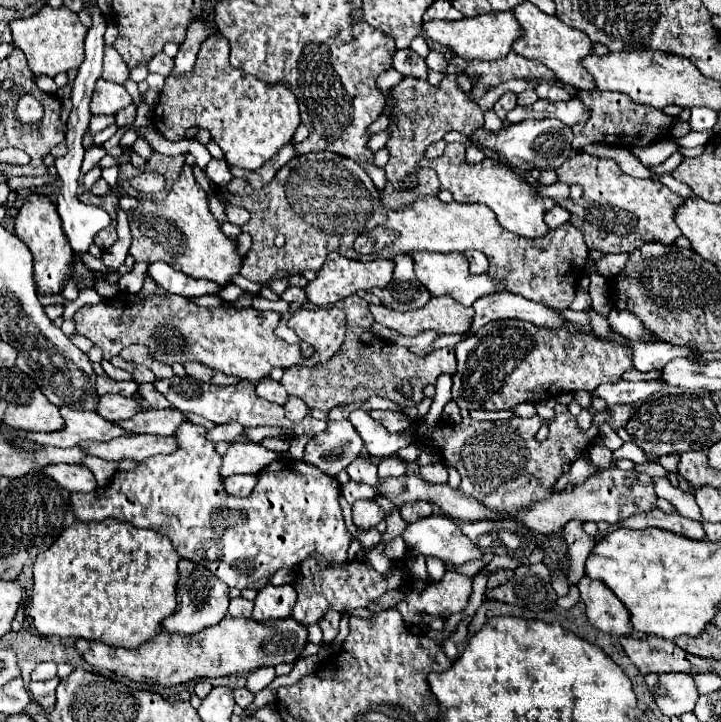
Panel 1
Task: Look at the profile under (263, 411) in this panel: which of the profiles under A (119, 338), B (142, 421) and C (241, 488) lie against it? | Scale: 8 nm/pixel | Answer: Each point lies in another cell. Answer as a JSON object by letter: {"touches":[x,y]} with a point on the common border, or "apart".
{"A":{"touches":[247,381]},"B":{"touches":[194,413]},"C":"apart"}

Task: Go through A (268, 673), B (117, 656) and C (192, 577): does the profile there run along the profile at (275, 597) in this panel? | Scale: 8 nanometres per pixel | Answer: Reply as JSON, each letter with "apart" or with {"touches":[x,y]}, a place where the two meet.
{"A":"apart","B":{"touches":[269,619]},"C":"apart"}

